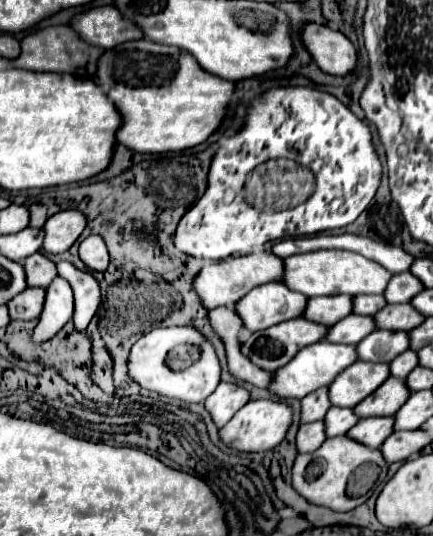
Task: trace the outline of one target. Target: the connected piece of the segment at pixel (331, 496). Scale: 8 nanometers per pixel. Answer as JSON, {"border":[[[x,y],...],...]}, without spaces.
{"border":[[[343,434],[339,438],[329,438],[323,442],[323,446],[319,450],[315,450],[311,454],[297,456],[295,466],[293,466],[293,488],[303,498],[307,498],[311,504],[327,506],[335,512],[349,512],[349,510],[361,506],[363,502],[367,502],[371,496],[371,494],[367,494],[363,498],[349,498],[347,496],[347,480],[349,480],[351,472],[365,462],[375,462],[387,470],[387,462],[385,462],[379,448],[363,446],[361,442],[355,442],[353,438],[349,438],[347,434]]]}

